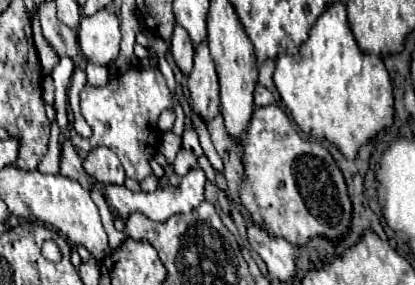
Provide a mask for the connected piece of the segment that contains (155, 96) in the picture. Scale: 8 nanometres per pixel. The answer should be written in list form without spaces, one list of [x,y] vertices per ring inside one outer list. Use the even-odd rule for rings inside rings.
[[[132,67],[124,75],[110,79],[104,87],[92,87],[86,83],[86,87],[80,91],[80,111],[92,129],[92,137],[84,139],[72,131],[70,139],[82,151],[90,151],[100,145],[112,149],[122,161],[126,177],[142,181],[144,177],[152,175],[148,161],[158,145],[158,117],[164,109],[172,109],[172,93],[160,69],[154,67],[144,71],[140,67]]]

